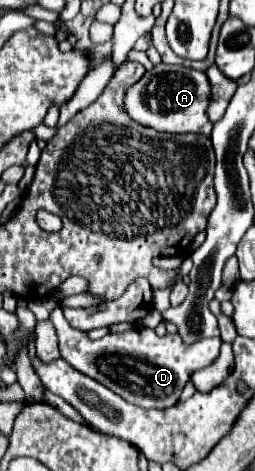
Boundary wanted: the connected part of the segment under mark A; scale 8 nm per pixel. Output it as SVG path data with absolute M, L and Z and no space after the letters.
M161 62L153 70L145 72L143 78L125 92L125 112L137 124L153 128L157 132L171 134L193 132L209 136L209 132L213 130L213 124L205 114L209 106L209 96L211 90L205 72Z

